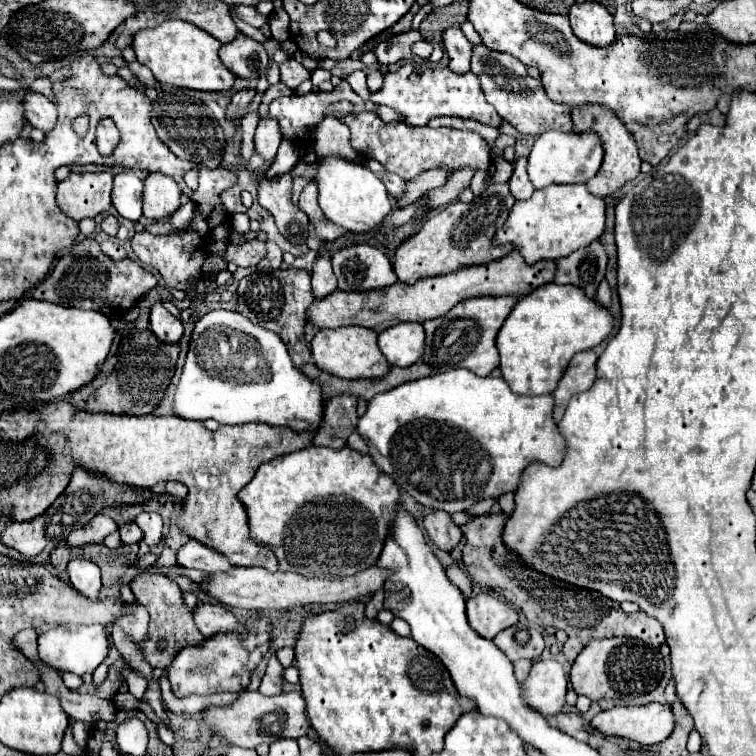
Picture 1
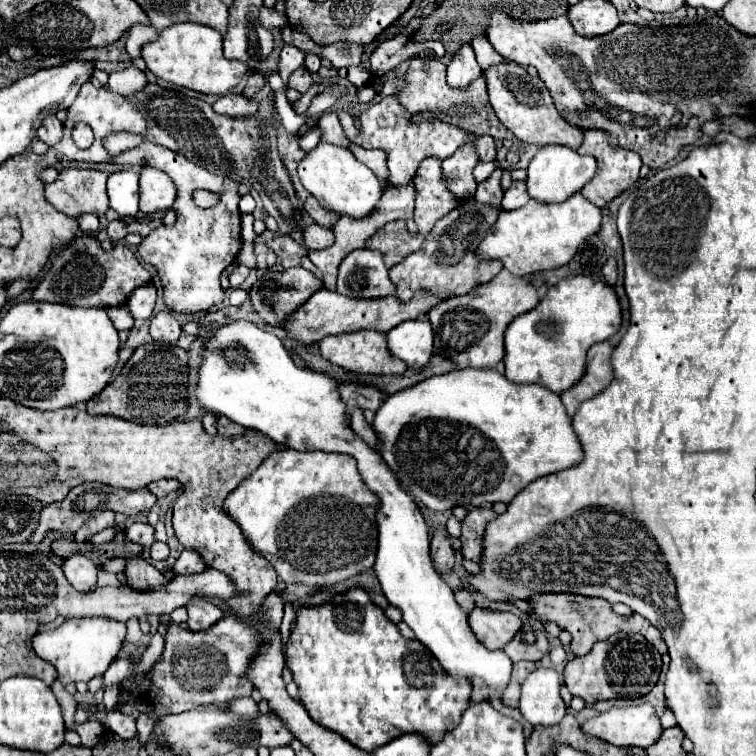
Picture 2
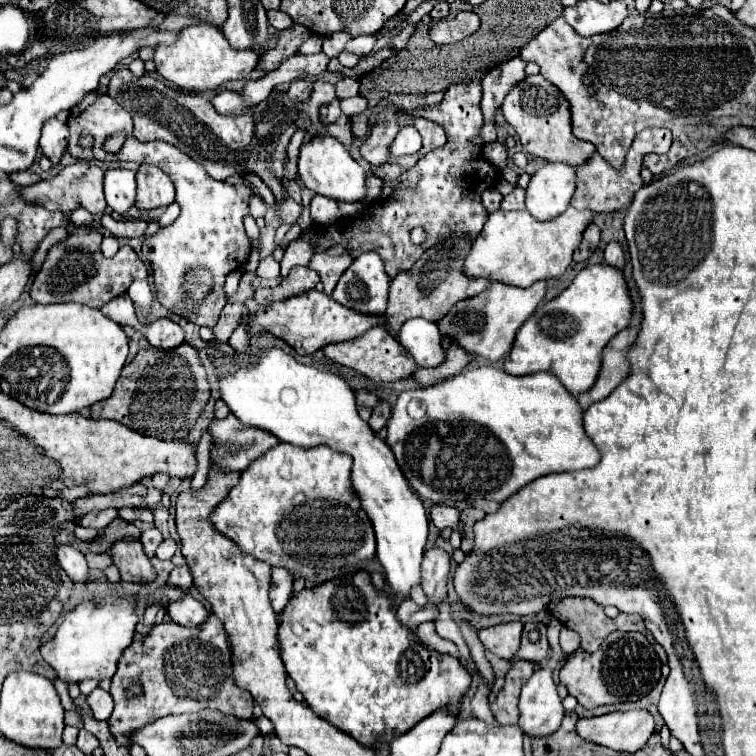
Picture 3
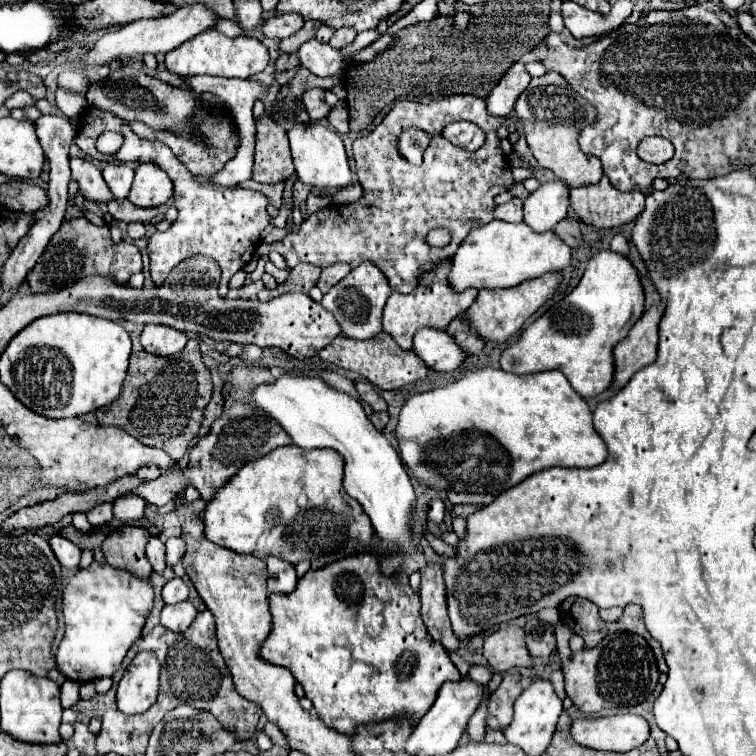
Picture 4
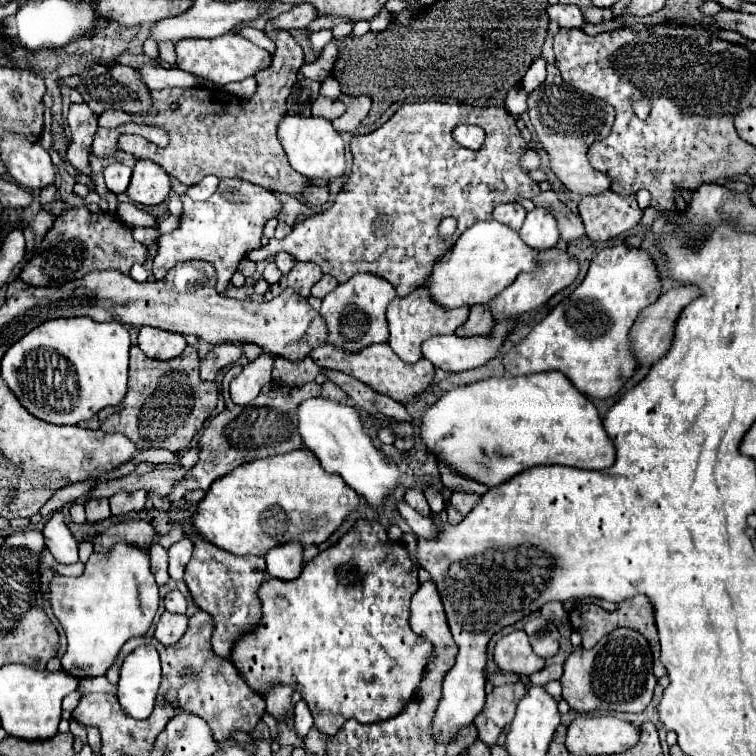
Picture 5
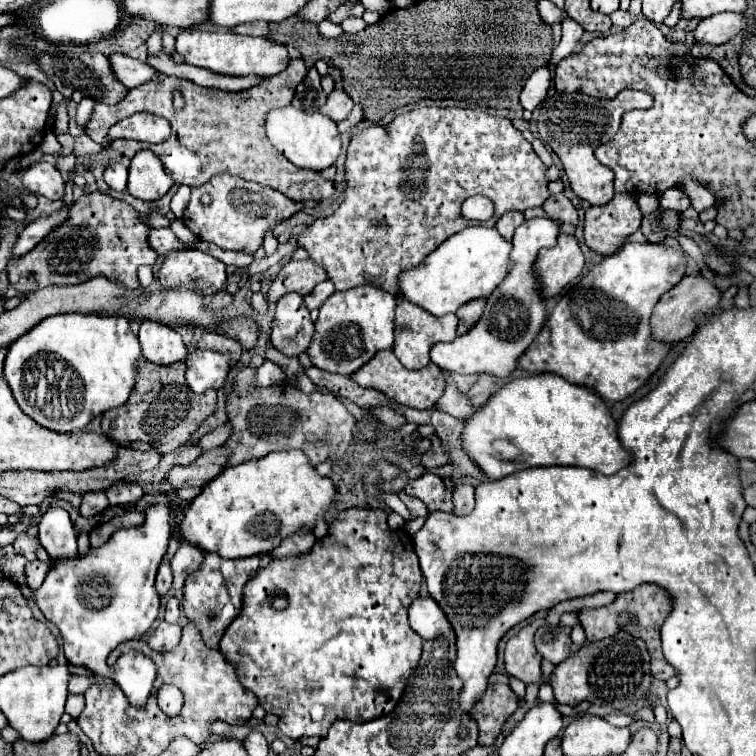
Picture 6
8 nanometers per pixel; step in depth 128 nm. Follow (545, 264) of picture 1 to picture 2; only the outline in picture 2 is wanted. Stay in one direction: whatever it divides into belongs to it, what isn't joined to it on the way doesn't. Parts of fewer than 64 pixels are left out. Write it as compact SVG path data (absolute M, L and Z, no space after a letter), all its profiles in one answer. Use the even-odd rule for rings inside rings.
M326 288L314 292L300 308L296 308L294 314L290 314L284 320L284 330L292 340L298 340L302 346L310 346L314 342L320 342L324 336L330 334L346 334L346 332L356 332L356 330L376 330L376 332L388 332L400 322L420 318L428 314L430 308L434 308L440 300L428 292L416 292L416 296L402 304L394 296L388 298L376 298L376 300L356 300L356 298L346 298L338 292L330 292Z

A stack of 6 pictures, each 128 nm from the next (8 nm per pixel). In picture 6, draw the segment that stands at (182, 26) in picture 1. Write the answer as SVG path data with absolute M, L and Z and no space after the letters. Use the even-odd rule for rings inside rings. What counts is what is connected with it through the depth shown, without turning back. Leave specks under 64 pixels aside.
M182 30L176 36L176 52L184 56L184 62L228 76L276 76L280 74L290 58L284 44L272 42L262 36L240 36L230 30Z

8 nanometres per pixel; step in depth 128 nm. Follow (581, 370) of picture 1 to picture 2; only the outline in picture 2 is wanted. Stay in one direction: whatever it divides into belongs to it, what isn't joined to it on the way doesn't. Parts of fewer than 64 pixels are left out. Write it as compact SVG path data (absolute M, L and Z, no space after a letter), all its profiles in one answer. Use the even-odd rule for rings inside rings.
M606 340L606 342L598 342L590 348L588 352L588 368L586 368L586 374L584 378L570 390L566 390L564 394L560 394L564 406L566 406L566 412L570 416L576 414L578 406L600 394L610 382L612 382L612 366L610 366L610 354L612 350L616 348L614 342Z

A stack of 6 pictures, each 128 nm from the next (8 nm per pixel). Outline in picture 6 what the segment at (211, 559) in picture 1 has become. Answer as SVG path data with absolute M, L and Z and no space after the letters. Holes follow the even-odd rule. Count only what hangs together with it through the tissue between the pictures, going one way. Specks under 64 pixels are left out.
M172 596L172 598L168 600L164 620L166 620L168 624L176 624L176 622L178 622L178 616L180 616L180 602L178 602L178 600Z

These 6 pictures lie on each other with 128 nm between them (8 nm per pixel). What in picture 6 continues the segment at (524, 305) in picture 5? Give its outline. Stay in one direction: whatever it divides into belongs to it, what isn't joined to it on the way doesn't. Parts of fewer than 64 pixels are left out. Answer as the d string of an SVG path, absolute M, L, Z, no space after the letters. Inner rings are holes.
M560 230L554 248L542 248L536 260L538 280L542 284L542 296L552 298L560 294L564 286L576 280L582 272L584 256L580 252L578 238L574 234L564 234Z

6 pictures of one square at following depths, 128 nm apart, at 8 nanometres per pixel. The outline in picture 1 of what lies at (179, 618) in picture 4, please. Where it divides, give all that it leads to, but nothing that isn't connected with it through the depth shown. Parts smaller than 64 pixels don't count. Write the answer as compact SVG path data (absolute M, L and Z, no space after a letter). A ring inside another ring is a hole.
M198 604L194 610L196 628L208 638L220 630L236 630L240 622L222 604Z

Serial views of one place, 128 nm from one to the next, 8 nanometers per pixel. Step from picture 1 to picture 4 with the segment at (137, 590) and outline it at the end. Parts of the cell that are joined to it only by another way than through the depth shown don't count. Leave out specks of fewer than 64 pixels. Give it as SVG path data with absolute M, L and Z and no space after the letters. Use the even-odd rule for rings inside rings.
M128 524L120 526L120 530L114 530L102 542L102 552L106 562L114 568L128 568L140 578L148 578L152 572L152 566L144 556L144 548L146 548L144 538L146 542L150 538L146 528L128 526Z

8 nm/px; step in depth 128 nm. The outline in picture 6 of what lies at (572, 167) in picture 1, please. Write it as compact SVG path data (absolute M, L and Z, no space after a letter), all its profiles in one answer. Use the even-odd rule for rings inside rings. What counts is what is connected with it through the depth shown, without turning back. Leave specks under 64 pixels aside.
M532 218L516 228L512 238L510 268L508 276L500 282L500 288L492 292L486 300L486 310L482 318L462 336L446 344L434 344L430 350L432 362L448 372L458 374L492 374L498 378L508 378L516 368L520 356L528 350L534 338L540 334L546 322L546 300L536 296L536 276L532 276L532 260L540 248L556 244L560 226L552 218Z

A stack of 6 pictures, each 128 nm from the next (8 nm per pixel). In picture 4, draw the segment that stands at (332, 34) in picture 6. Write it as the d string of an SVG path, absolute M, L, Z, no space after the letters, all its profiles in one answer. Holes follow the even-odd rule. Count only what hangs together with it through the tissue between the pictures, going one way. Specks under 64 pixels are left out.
M310 38L306 44L300 46L298 56L304 68L308 68L312 74L322 78L334 76L342 70L344 54L340 50L334 50L330 44L324 44L314 38Z

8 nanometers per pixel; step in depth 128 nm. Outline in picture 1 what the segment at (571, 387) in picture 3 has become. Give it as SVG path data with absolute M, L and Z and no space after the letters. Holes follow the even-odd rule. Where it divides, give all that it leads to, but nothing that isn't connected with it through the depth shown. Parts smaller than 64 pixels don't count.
M546 284L522 298L498 332L500 370L516 394L552 394L574 354L598 346L614 328L614 316L572 284Z

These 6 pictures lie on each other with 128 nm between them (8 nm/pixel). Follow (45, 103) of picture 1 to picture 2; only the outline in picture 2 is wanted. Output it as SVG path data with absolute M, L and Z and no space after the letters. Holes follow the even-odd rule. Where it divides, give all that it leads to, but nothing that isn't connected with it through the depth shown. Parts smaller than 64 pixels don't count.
M50 116L44 120L44 124L38 128L38 140L46 142L48 146L54 146L62 138L62 124L56 116Z

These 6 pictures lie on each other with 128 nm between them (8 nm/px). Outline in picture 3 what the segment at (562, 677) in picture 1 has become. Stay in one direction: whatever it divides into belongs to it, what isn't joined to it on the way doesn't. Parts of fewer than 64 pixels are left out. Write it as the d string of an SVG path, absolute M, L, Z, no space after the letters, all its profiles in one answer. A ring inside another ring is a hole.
M538 668L532 678L522 686L520 694L520 720L518 726L530 738L550 736L560 728L564 718L562 700L552 680L552 670Z

